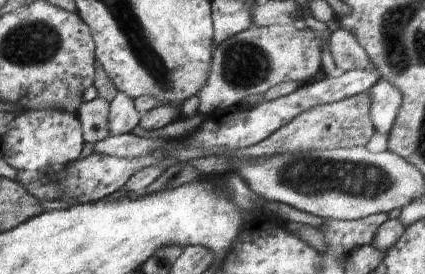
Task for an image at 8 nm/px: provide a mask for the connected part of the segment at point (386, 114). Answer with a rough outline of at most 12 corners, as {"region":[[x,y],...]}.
{"region":[[380,79],[370,90],[376,133],[366,148],[377,153],[393,131],[404,96]]}

